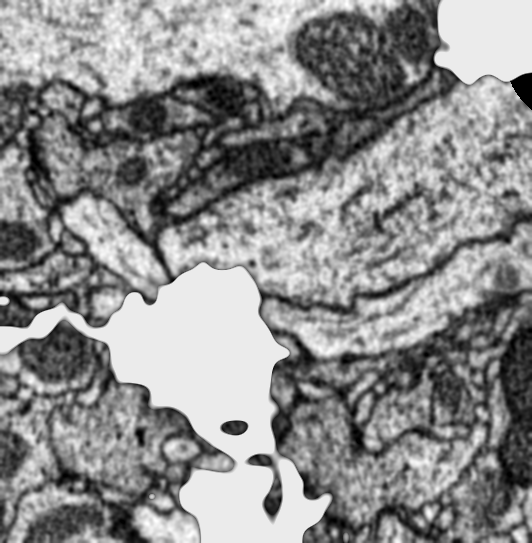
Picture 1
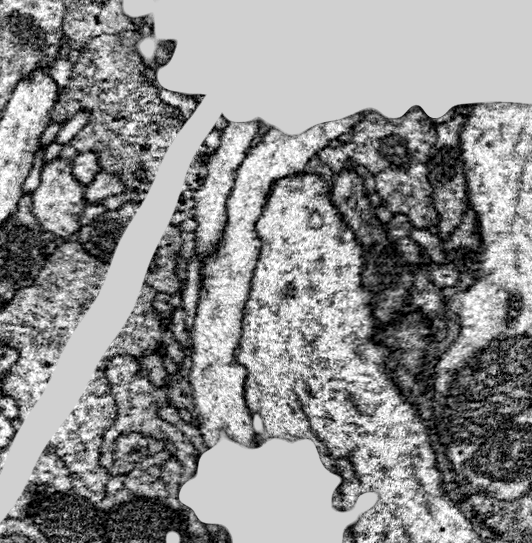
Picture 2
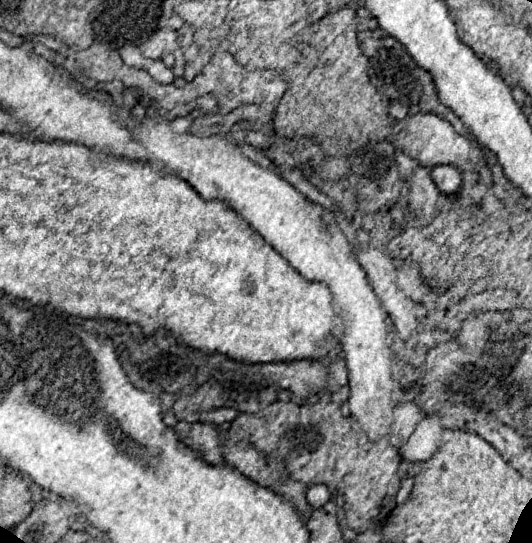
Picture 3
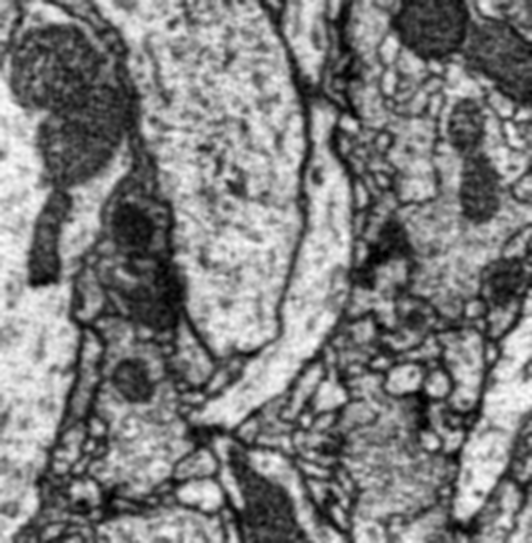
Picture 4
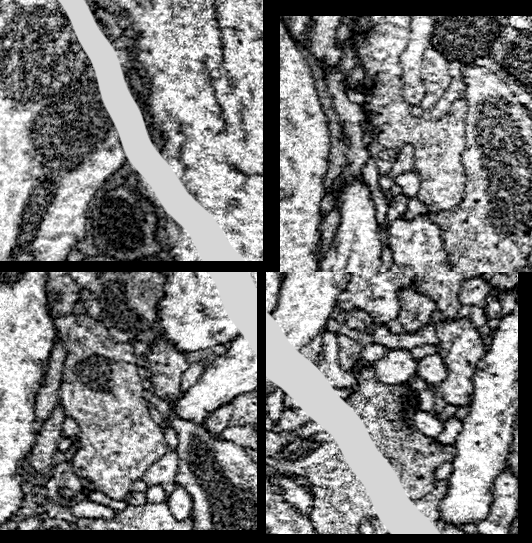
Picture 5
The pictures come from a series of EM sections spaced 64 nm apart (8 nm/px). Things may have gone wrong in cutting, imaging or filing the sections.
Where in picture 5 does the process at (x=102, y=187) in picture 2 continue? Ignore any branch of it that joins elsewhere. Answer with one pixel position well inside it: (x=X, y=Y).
(x=396, y=367)

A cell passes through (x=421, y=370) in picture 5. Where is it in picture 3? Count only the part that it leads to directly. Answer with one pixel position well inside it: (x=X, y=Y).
(x=448, y=177)

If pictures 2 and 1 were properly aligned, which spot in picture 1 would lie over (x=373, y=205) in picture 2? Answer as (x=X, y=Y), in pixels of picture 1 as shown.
(x=184, y=184)

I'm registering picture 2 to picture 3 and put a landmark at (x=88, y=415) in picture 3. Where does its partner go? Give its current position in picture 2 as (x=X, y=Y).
(x=512, y=347)

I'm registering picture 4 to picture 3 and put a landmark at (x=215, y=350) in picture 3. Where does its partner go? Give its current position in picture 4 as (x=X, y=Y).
(x=172, y=265)

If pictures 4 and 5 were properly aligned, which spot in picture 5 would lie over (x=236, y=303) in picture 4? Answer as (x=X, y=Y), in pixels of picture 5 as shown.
(x=211, y=299)

